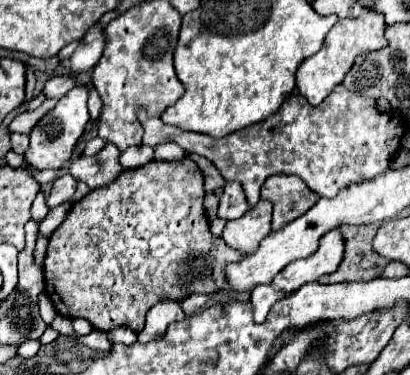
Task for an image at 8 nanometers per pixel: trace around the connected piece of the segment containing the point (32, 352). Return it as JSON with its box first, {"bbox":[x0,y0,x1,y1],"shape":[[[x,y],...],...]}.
{"bbox":[18,340,41,357],"shape":[[[27,340],[18,348],[18,356],[21,357],[34,357],[41,347],[39,340]]]}

